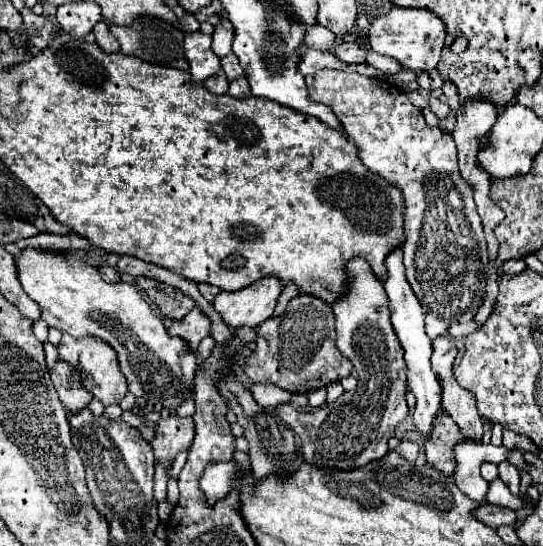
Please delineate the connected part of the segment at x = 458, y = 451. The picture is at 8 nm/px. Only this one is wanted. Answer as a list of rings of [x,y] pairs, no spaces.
[[[463,442],[455,448],[455,484],[461,488],[465,496],[469,496],[475,502],[485,502],[485,496],[489,489],[487,481],[481,481],[480,466],[487,462],[501,464],[507,460],[507,448],[505,446],[485,446],[485,444],[475,444],[475,442]]]

